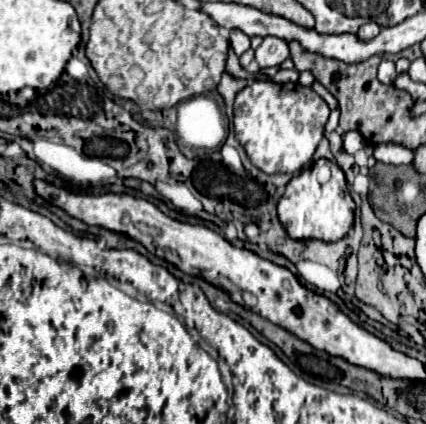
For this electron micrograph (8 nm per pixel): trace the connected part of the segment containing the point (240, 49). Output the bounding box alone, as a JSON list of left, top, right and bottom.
[230,29,250,55]

